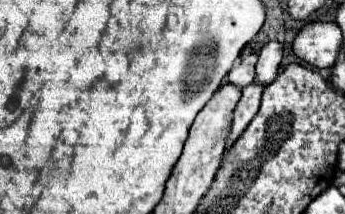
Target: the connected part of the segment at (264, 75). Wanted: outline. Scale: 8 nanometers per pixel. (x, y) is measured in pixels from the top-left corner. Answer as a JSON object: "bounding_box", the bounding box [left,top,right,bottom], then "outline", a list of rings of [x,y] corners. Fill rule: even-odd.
{"bounding_box":[255,42,283,86],"outline":[[[269,42],[263,46],[263,50],[259,52],[259,60],[257,60],[255,82],[259,82],[261,86],[267,86],[277,78],[281,54],[283,54],[283,48],[279,42]]]}

